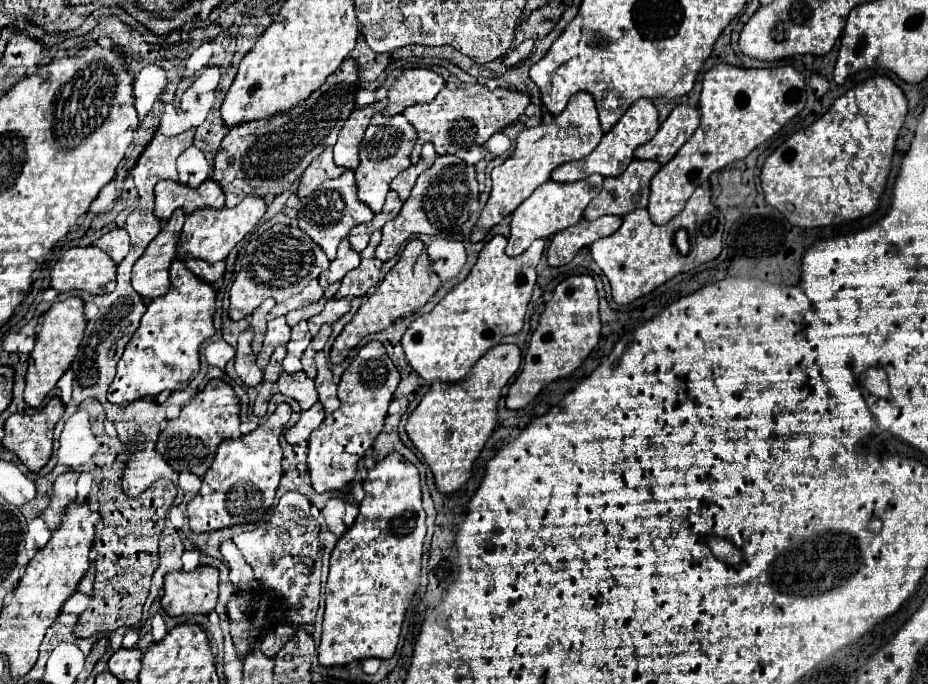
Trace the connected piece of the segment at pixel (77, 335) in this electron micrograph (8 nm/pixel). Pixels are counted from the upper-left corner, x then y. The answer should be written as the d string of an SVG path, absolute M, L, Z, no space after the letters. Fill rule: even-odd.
M68 296L62 302L54 302L50 310L44 314L44 322L40 326L40 332L36 334L36 346L30 354L30 364L28 364L28 374L26 374L26 390L24 390L24 400L28 406L42 406L44 398L48 392L56 386L58 378L70 368L78 346L82 342L86 328L86 318L84 318L84 300L78 296Z

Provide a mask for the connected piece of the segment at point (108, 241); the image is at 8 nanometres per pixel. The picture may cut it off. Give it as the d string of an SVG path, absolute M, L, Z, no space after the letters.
M116 228L116 230L110 230L106 234L102 234L96 242L96 246L100 250L104 250L116 264L122 262L128 254L128 248L130 248L130 236L124 228Z

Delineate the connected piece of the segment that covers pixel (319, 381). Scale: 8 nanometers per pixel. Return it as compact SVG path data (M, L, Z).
M316 352L316 368L318 368L318 376L314 382L316 382L316 390L320 394L320 402L326 410L326 414L332 414L340 406L340 402L336 396L336 382L332 378L324 352Z

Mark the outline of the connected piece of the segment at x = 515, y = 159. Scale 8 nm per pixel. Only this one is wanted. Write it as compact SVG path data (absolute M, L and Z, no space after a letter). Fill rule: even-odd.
M576 92L568 100L564 112L554 117L549 124L541 123L534 128L524 128L518 134L512 156L508 156L504 164L492 170L492 192L470 234L470 240L472 242L484 240L492 226L496 226L504 216L512 214L540 184L550 180L550 174L556 166L566 164L568 160L580 160L588 156L600 144L602 134L604 132L598 122L598 110L594 98L588 92Z

